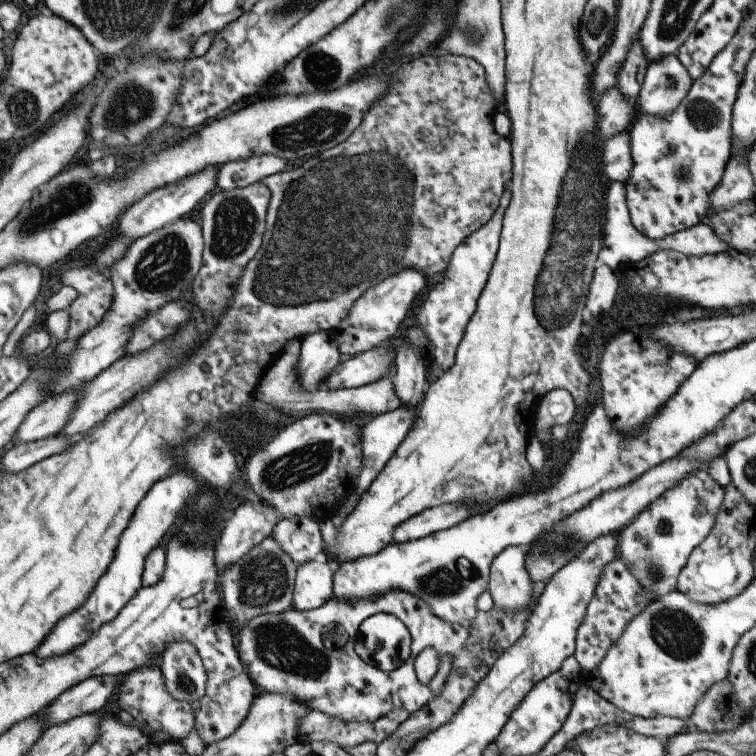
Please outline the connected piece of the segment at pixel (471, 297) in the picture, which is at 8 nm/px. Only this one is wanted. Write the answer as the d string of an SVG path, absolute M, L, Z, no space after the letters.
M505 183L504 191L498 200L498 207L491 218L455 247L444 270L443 280L429 290L417 310L417 316L415 316L417 324L424 330L425 336L428 336L431 346L427 385L437 380L437 377L453 366L456 346L460 343L467 321L476 309L476 300L486 285L498 251L502 216L510 199L510 189L511 183Z

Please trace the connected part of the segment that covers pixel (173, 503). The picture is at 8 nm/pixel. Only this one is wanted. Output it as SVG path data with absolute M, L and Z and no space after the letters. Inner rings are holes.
M177 472L169 478L165 478L163 482L155 482L149 488L149 492L137 504L127 528L123 530L119 544L117 544L117 550L115 550L115 556L113 556L107 572L99 578L99 582L95 584L93 592L85 600L85 604L55 624L51 634L35 650L35 654L39 658L52 657L72 651L72 648L83 644L99 626L117 616L117 612L127 604L127 600L135 595L141 586L141 566L143 566L145 556L151 552L151 548L155 548L159 544L163 534L169 530L169 526L175 524L177 516L183 512L187 500L191 496L195 496L195 492L197 492L195 480L191 476L185 476L183 472Z

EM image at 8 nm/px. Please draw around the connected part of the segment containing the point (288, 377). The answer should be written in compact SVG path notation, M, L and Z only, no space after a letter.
M292 338L283 345L280 353L271 361L271 366L259 376L257 382L257 400L265 402L266 405L279 411L287 412L328 412L331 414L352 414L353 412L365 412L372 416L386 413L396 409L400 402L394 392L394 388L389 376L381 377L374 383L363 385L352 389L341 389L328 391L325 387L317 387L306 391L300 384L296 366L300 353L301 338Z

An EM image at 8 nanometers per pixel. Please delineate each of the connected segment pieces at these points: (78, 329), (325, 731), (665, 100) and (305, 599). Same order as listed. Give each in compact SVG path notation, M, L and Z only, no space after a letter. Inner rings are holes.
M78 267L60 275L62 285L74 288L77 296L67 308L69 324L64 336L77 340L91 330L107 312L112 299L112 282L95 267Z
M392 708L374 721L347 722L339 716L311 711L298 719L298 731L308 740L329 741L344 746L370 743L373 747L388 737L408 716L404 708Z
M676 55L651 61L635 98L641 113L660 117L671 112L688 93L692 80Z
M325 560L307 561L295 572L291 608L298 611L316 609L332 596L333 568Z

